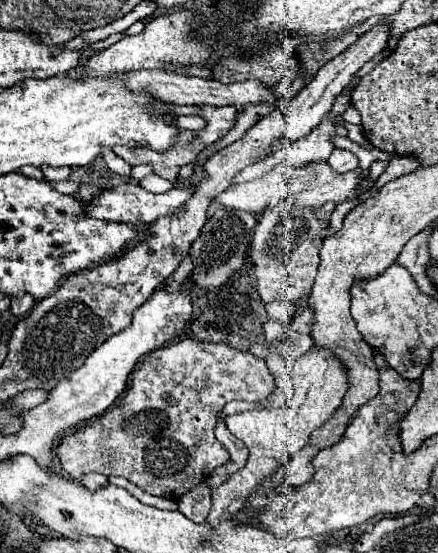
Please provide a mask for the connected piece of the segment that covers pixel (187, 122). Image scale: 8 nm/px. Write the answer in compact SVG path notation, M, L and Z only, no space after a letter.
M179 116L177 120L169 121L181 129L198 130L204 128L206 122L199 116Z

